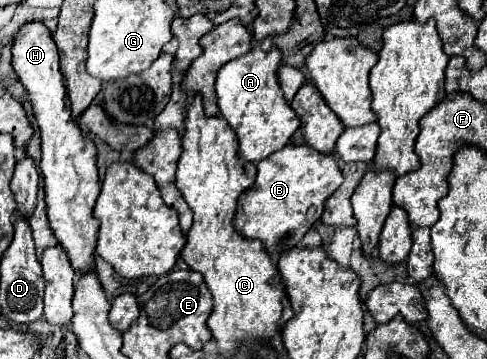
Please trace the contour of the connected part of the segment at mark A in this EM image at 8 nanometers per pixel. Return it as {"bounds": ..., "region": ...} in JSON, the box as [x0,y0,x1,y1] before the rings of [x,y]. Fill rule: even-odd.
{"bounds":[215,47,301,163],"region":[[[255,47],[243,57],[237,57],[223,65],[223,69],[217,75],[215,89],[219,97],[217,101],[219,111],[227,119],[231,129],[237,133],[239,139],[237,155],[251,163],[259,163],[271,153],[283,149],[289,143],[291,135],[301,125],[299,117],[285,101],[283,91],[277,83],[279,65],[281,65],[279,49],[271,49],[269,53],[265,53],[259,47]]]}

